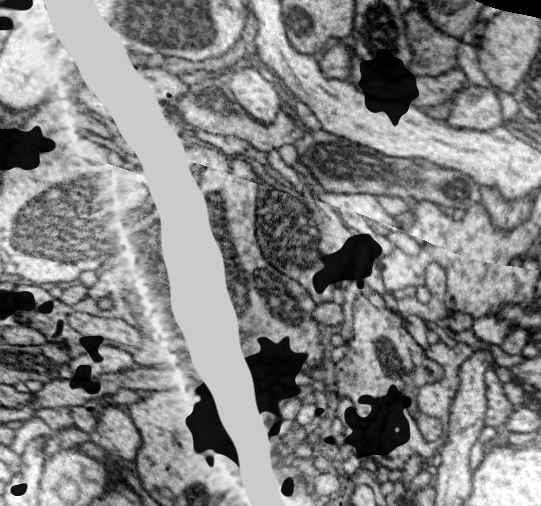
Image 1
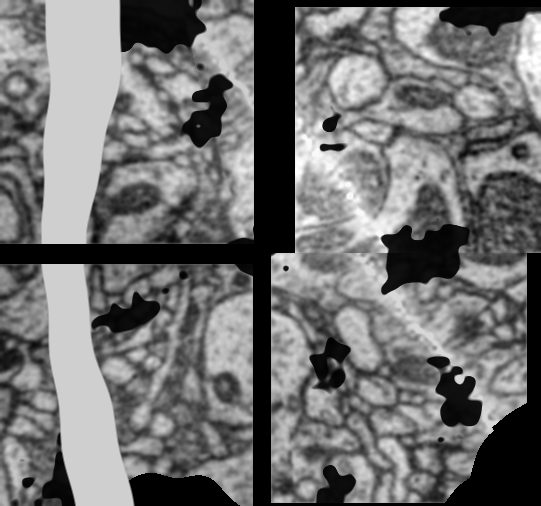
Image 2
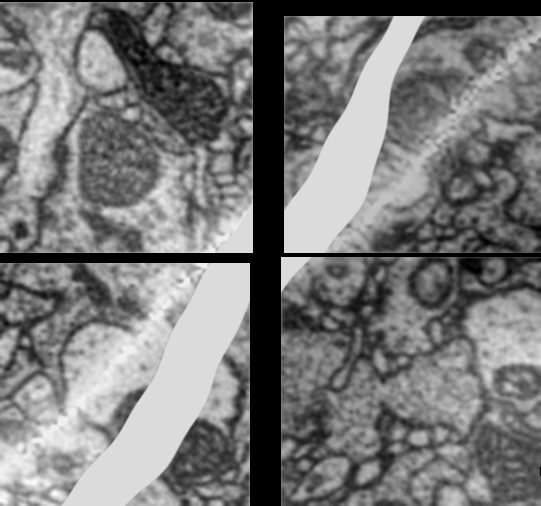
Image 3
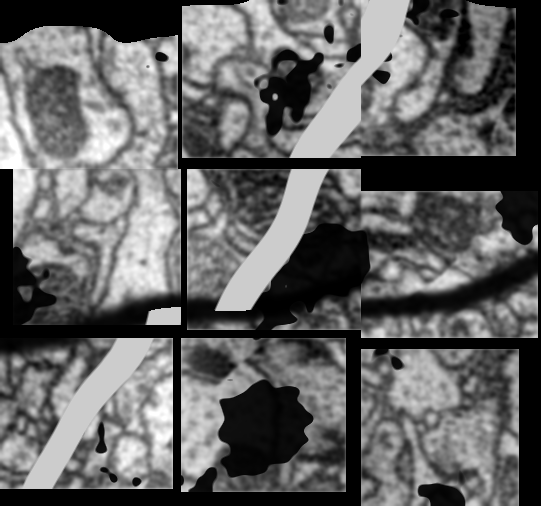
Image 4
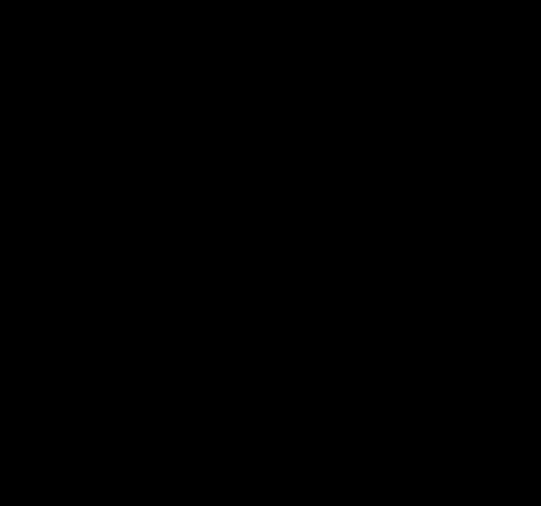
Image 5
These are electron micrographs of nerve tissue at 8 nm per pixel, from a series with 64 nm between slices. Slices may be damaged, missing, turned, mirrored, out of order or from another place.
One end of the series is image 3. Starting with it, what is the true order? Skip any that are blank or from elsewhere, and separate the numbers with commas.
3, 4, 2, 1

